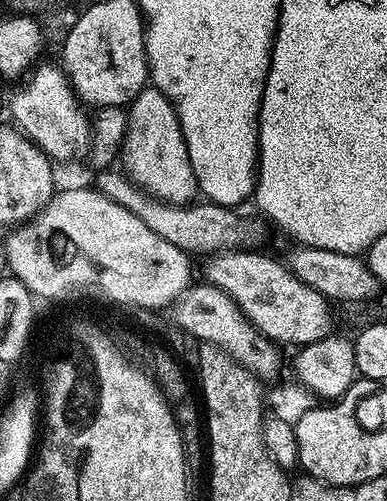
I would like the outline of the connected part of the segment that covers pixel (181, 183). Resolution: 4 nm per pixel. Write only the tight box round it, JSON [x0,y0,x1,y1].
[119,87,199,205]

